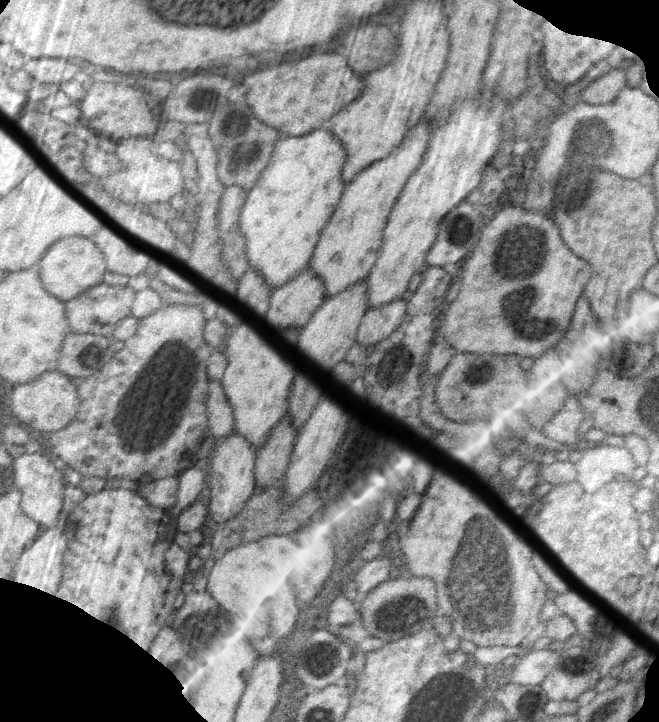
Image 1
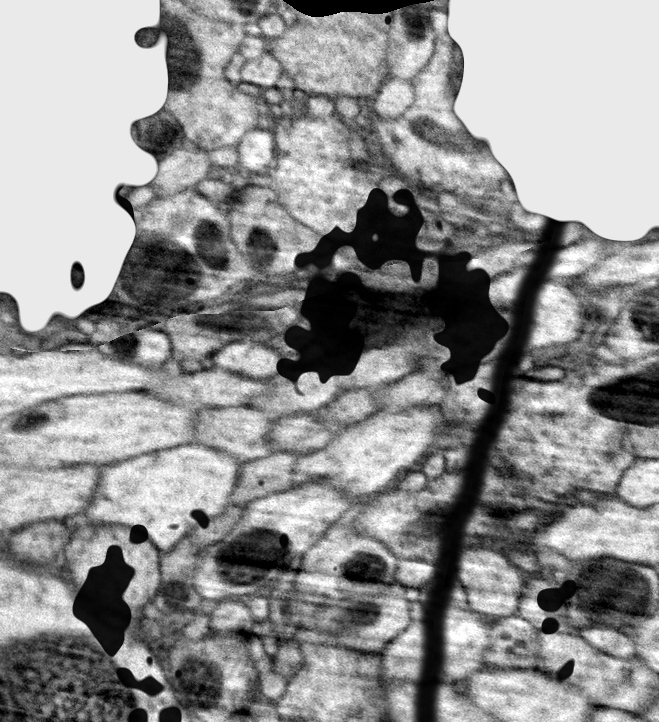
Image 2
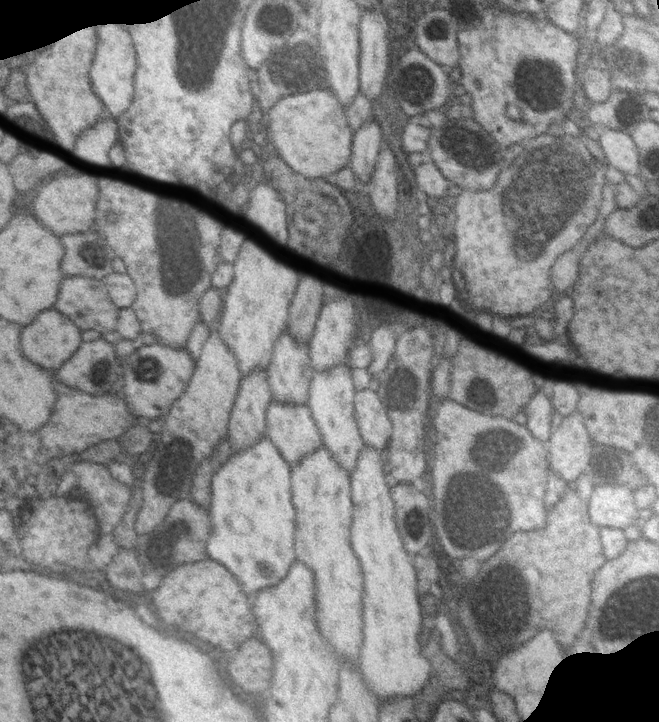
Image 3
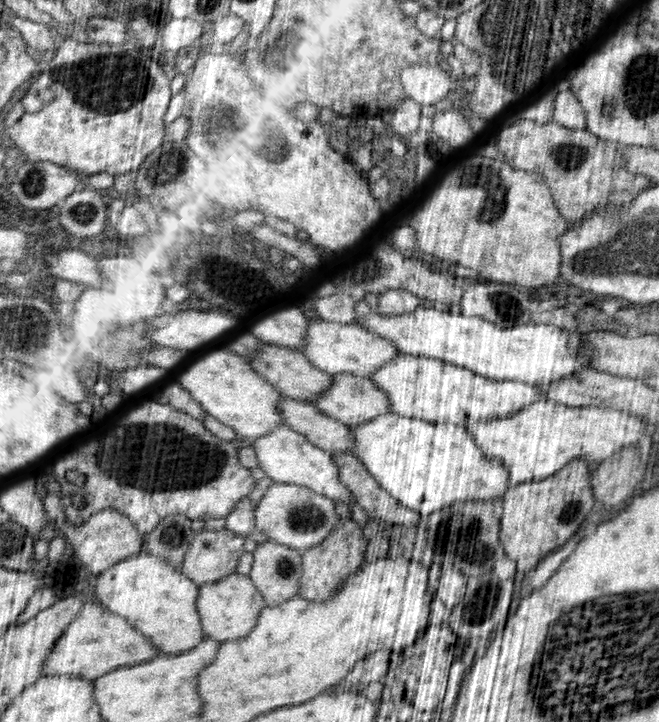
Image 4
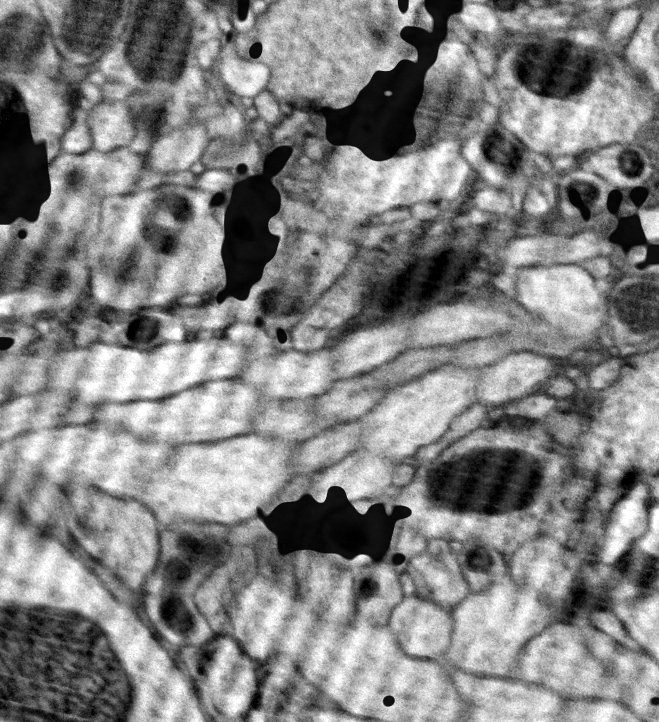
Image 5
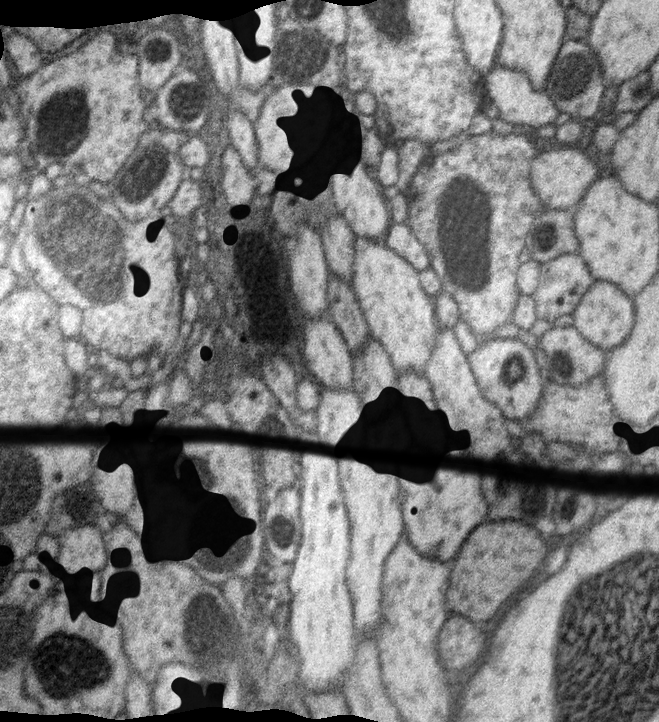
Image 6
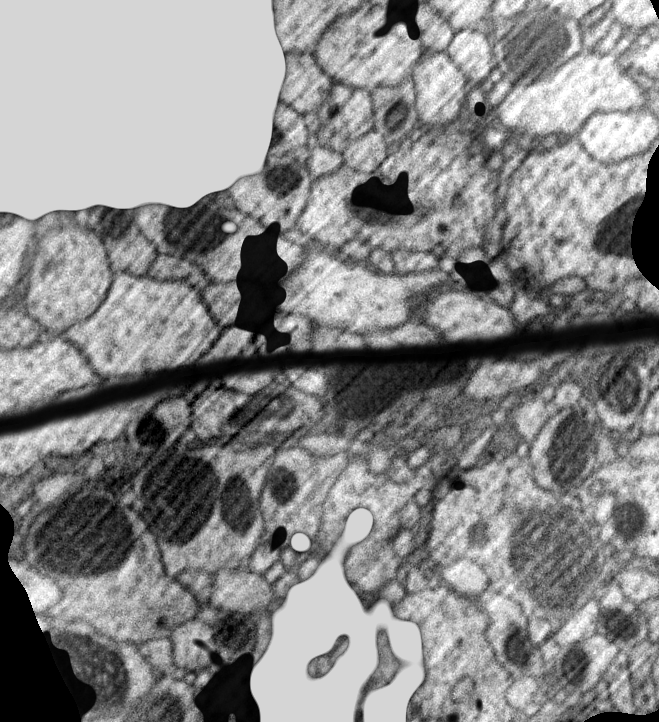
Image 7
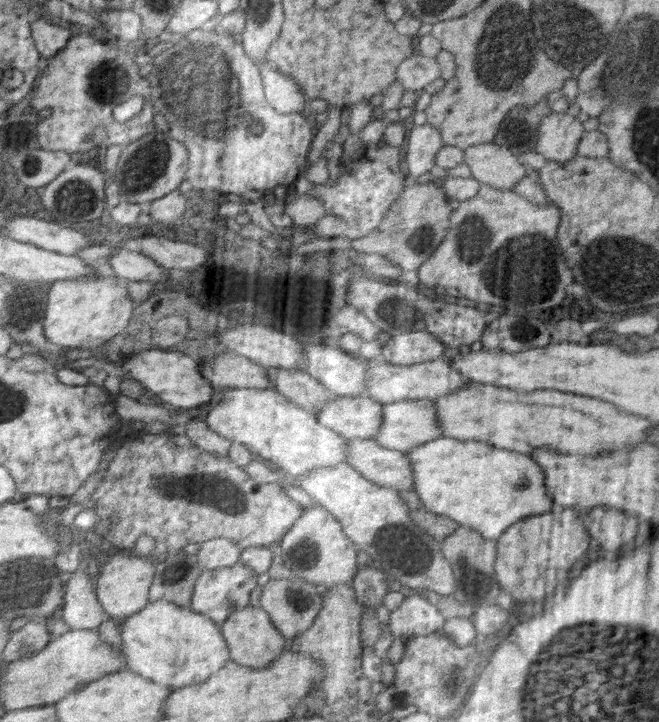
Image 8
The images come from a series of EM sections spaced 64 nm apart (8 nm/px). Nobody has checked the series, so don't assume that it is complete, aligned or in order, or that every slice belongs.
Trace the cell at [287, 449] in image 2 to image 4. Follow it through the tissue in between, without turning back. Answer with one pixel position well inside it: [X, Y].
[293, 373]

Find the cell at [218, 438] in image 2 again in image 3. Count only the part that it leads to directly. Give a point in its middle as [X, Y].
[294, 432]

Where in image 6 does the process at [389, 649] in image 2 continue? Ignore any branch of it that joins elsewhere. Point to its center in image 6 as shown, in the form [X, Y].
[606, 318]

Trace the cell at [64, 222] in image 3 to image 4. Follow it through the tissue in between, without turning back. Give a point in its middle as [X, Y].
[110, 538]

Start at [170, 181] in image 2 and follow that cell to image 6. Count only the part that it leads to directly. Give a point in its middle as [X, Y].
[112, 481]

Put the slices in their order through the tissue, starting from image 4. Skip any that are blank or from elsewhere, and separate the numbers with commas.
4, 5, 1, 6, 3, 8, 7, 2

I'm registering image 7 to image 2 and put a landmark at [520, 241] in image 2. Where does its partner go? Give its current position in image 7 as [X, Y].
[509, 395]

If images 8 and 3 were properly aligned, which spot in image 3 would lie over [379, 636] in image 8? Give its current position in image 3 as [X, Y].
[82, 466]

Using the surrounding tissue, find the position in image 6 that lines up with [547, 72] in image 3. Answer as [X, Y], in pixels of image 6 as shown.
[56, 114]

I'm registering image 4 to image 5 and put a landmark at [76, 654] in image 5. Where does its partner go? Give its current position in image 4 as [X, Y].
[583, 644]

